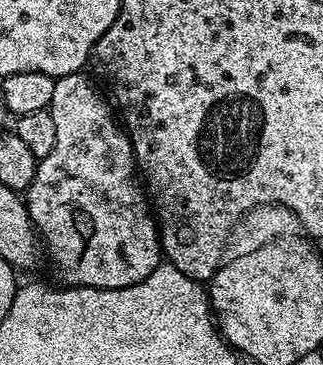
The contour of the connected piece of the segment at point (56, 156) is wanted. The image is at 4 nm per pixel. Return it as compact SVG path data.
M84 73L68 74L57 79L55 84L55 96L51 96L51 104L48 110L52 112L55 120L55 148L51 148L49 155L40 159L35 172L35 180L29 186L24 195L25 204L29 208L29 215L37 228L40 241L49 245L49 254L53 257L55 265L61 269L62 283L65 286L90 286L100 290L114 290L115 288L127 288L131 284L139 284L163 261L161 252L161 236L157 228L157 220L147 201L146 191L139 181L138 171L135 169L135 159L133 157L133 146L129 143L129 135L119 125L110 103L101 99L101 94L85 79Z

